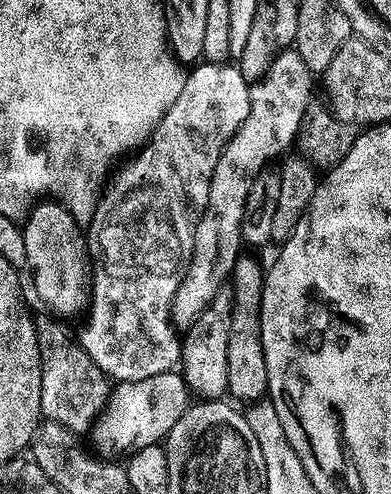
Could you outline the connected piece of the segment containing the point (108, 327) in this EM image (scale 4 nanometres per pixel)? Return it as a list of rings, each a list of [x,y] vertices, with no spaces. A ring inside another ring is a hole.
[[[202,62],[202,65],[191,76],[187,75],[185,77],[184,83],[178,88],[178,97],[170,103],[169,110],[162,115],[162,120],[158,123],[157,128],[150,133],[150,139],[141,145],[140,151],[142,153],[115,178],[114,185],[103,196],[101,193],[100,199],[89,217],[90,248],[88,244],[88,256],[92,261],[92,307],[89,309],[89,312],[91,311],[90,321],[87,322],[86,329],[82,332],[80,347],[99,372],[107,377],[115,376],[115,381],[152,378],[161,372],[171,371],[179,359],[180,352],[176,347],[176,336],[174,340],[176,334],[172,329],[170,320],[170,306],[177,292],[178,283],[183,277],[184,269],[189,264],[190,256],[193,254],[194,230],[198,225],[199,216],[206,208],[206,202],[209,198],[209,186],[212,182],[213,172],[216,170],[217,160],[220,158],[227,142],[244,122],[250,105],[251,85],[243,78],[241,67],[234,65],[233,68],[232,65],[233,63],[230,62],[221,64]]]

